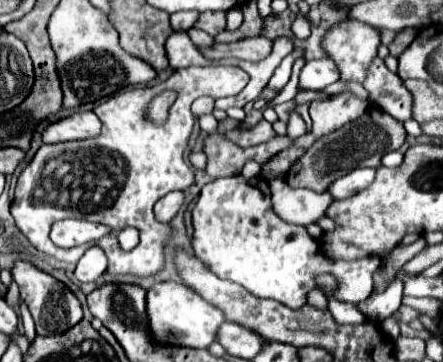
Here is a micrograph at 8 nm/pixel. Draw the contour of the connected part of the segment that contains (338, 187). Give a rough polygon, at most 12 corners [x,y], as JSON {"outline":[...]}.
{"outline":[[358,168],[330,184],[336,200],[366,190],[376,178],[374,168]]}

